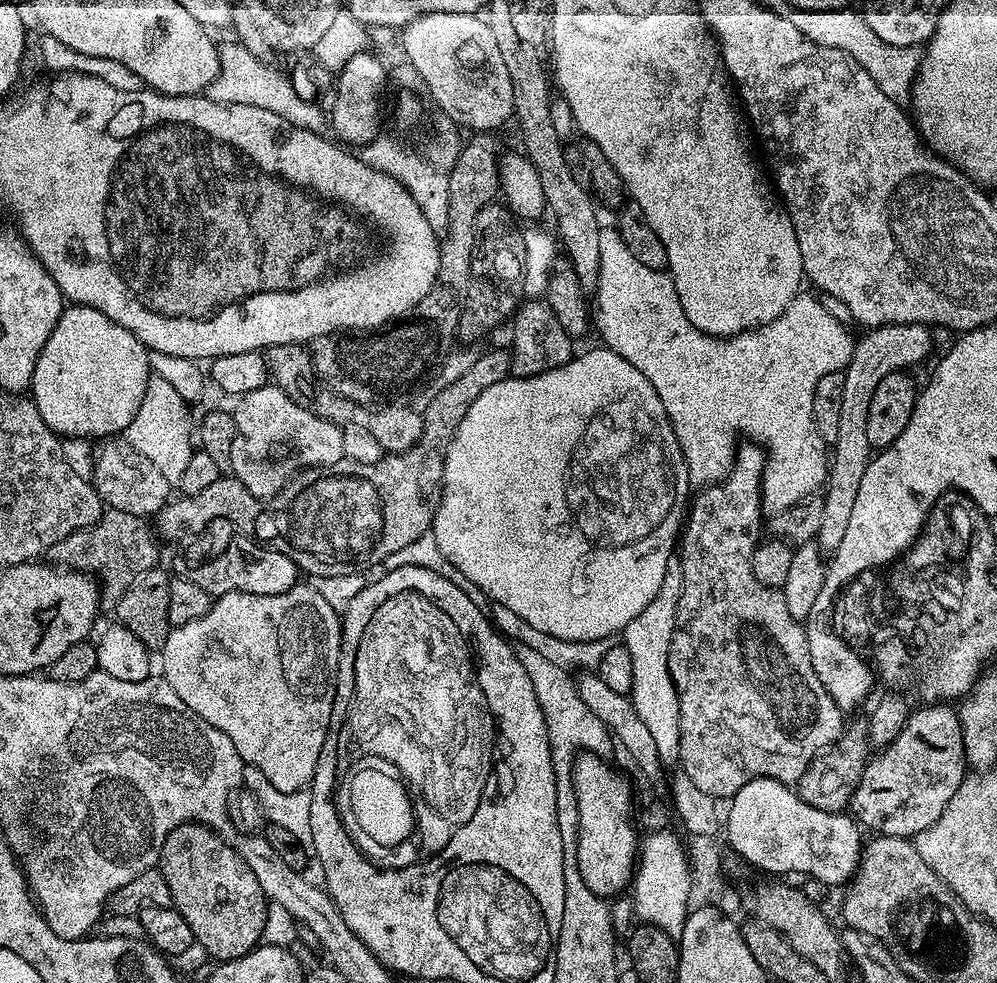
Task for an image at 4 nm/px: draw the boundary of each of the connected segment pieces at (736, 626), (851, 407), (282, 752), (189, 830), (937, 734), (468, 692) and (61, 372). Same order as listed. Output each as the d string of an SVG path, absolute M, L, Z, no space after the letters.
M748 442L737 447L736 460L732 464L732 471L725 480L719 484L709 484L703 490L695 493L690 504L690 511L686 516L686 523L682 528L682 539L678 544L678 571L680 573L680 597L676 607L676 625L670 642L670 674L678 694L678 714L680 715L680 759L679 767L686 774L690 774L694 786L706 790L706 794L717 798L730 798L746 782L765 776L783 784L792 786L806 774L806 770L821 752L832 747L841 736L846 727L845 713L836 705L834 698L822 686L822 678L818 678L818 670L814 670L814 662L810 662L810 646L805 625L796 620L786 606L783 591L778 588L767 588L754 578L752 565L752 551L756 549L760 536L760 516L762 505L760 503L760 481L764 470L765 453L755 443Z
M881 324L878 328L865 331L865 336L860 336L855 343L853 357L843 370L842 418L838 422L838 438L830 448L828 478L822 488L822 522L818 522L815 538L821 553L834 553L842 543L846 526L850 523L850 510L854 510L854 501L858 498L866 466L874 455L870 438L866 438L866 418L870 418L870 398L874 398L878 382L882 382L886 374L911 369L911 364L930 355L932 332L933 329L926 324Z
M297 583L295 588L286 590L286 594L270 594L259 596L258 594L246 594L245 592L231 592L225 596L215 597L212 601L212 608L203 618L194 618L194 622L186 622L182 626L173 628L168 633L166 642L162 649L164 655L163 679L174 686L174 694L194 710L210 726L218 726L230 742L234 742L234 750L243 758L245 764L258 766L266 778L270 778L270 786L276 787L283 792L298 792L307 789L312 783L316 767L318 766L318 754L322 754L322 742L326 742L326 734L333 727L334 713L337 706L332 702L332 685L338 680L336 671L342 668L340 663L340 616L330 608L326 599L316 593L307 583Z
M194 823L170 830L160 851L158 867L162 878L166 878L166 886L170 886L172 907L178 910L178 914L182 914L182 918L186 918L196 943L206 946L213 961L237 960L263 941L270 901L264 895L262 886L258 886L254 870L246 866L236 849L219 832L213 832L205 824Z
M934 702L930 706L917 712L915 709L902 726L898 738L864 765L850 808L859 823L865 829L873 828L873 833L915 838L942 818L946 802L950 802L962 786L966 761L957 709L944 702Z
M403 592L397 596L387 597L375 605L370 622L362 634L362 642L358 642L358 654L350 666L350 672L352 672L350 681L357 686L356 720L352 720L352 724L356 724L356 736L360 736L360 744L364 744L364 748L372 748L371 753L377 761L388 766L393 764L397 768L395 771L398 773L399 779L404 782L411 795L415 819L418 821L418 836L420 832L421 846L428 854L441 852L446 846L446 842L450 842L452 835L466 822L470 822L474 810L478 810L478 802L484 793L488 775L492 772L494 741L498 736L486 698L476 684L474 657L470 651L469 641L433 600L427 600L425 596L417 592Z
M83 306L65 307L34 366L30 398L36 403L42 422L46 422L46 426L50 426L50 430L61 438L123 433L130 426L134 414L138 414L142 394L146 394L146 382L150 375L148 354L149 349L141 340L134 338L130 330L106 318L106 314Z

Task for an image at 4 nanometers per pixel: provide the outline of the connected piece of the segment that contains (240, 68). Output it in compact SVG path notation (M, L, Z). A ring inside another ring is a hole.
M229 38L219 45L220 73L218 78L206 89L209 100L219 104L237 104L238 106L258 106L258 110L270 110L286 122L299 128L308 128L311 132L323 133L329 127L330 120L316 104L311 104L304 96L296 93L296 88L267 60L254 58L246 46Z

